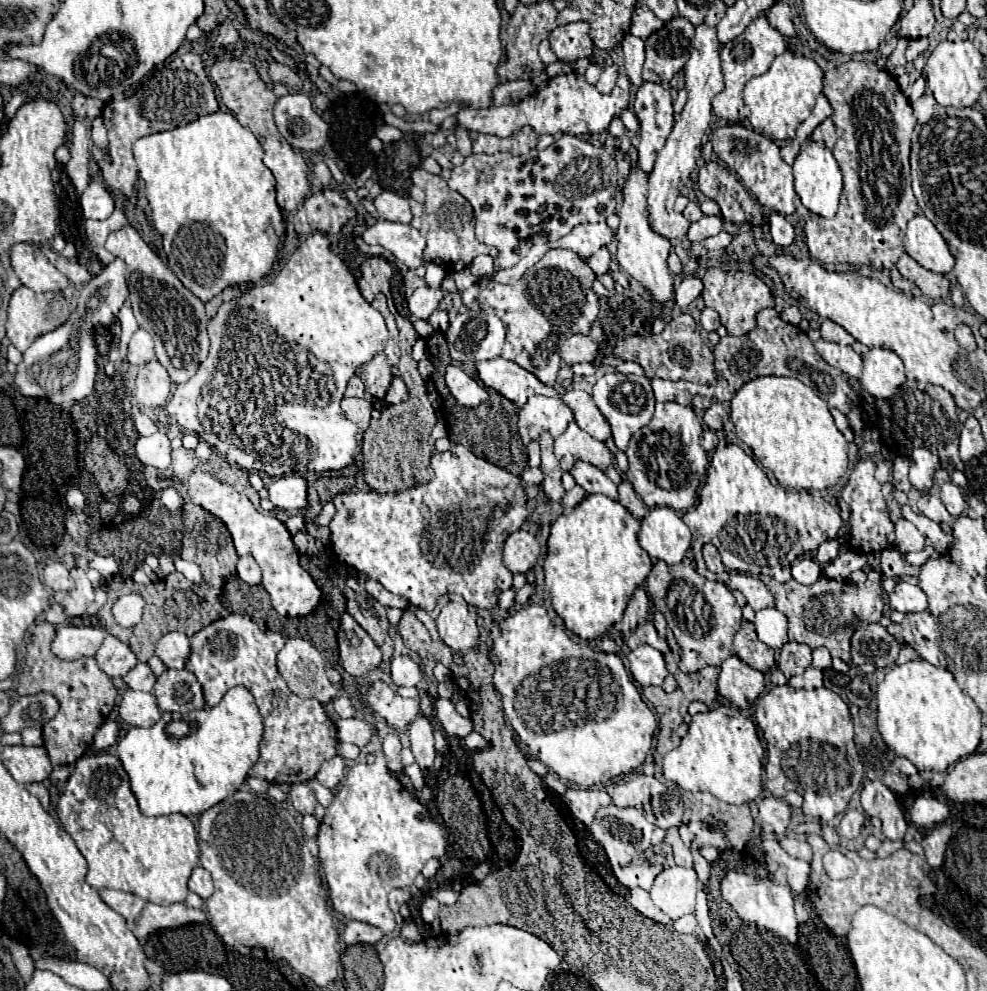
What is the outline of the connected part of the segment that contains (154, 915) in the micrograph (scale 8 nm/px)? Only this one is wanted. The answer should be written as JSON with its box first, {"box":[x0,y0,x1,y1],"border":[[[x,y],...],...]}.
{"box":[133,903,205,939],"border":[[[147,903],[141,911],[141,917],[135,923],[133,933],[139,939],[145,939],[149,933],[157,929],[173,929],[187,923],[203,923],[203,921],[205,921],[205,913],[201,909],[191,909],[183,903],[173,903],[167,907]]]}

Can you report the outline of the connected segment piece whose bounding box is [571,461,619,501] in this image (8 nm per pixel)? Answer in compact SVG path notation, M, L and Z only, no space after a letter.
M577 461L571 475L587 493L603 493L605 497L617 501L619 497L617 485L601 469L595 469L593 465L587 465L585 461Z

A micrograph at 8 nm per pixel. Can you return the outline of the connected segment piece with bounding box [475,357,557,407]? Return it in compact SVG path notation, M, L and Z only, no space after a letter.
M503 357L491 359L491 361L479 361L475 363L481 381L513 401L515 405L525 405L531 395L547 395L557 397L557 391L545 383L541 383L533 373L525 371L513 361L507 361Z

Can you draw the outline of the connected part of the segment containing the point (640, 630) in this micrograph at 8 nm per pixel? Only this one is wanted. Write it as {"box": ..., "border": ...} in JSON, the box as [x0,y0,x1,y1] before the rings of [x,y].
{"box":[626,621,670,654],"border":[[[643,621],[641,626],[638,626],[635,632],[626,641],[626,644],[631,650],[635,649],[640,644],[648,644],[661,651],[663,654],[670,651],[666,640],[660,638],[651,621]]]}

